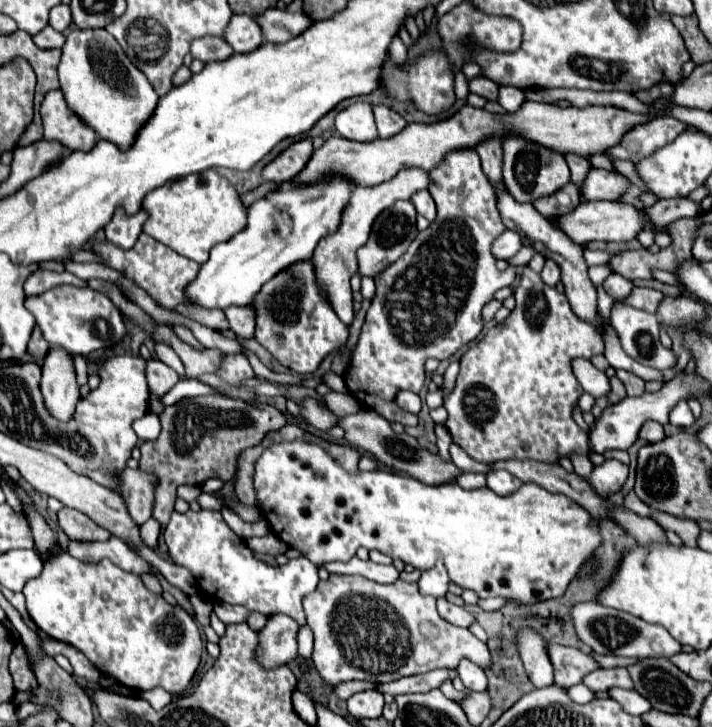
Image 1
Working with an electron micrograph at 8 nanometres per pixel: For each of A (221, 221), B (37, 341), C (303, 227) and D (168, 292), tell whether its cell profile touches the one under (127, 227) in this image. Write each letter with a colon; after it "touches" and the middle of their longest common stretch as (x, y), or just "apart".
A: touches (147, 217)
B: apart
C: apart
D: touches (120, 246)

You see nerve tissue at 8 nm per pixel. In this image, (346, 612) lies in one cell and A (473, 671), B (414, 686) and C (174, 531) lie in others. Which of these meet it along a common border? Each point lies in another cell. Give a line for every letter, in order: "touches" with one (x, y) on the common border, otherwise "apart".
A: touches (471, 662)
B: touches (403, 676)
C: touches (302, 603)

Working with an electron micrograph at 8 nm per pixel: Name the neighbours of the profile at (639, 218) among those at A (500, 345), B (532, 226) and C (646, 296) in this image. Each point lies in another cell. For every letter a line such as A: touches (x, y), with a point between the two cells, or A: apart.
A: apart
B: touches (564, 234)
C: apart

